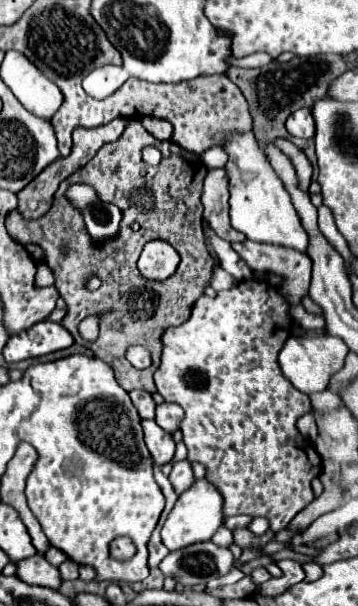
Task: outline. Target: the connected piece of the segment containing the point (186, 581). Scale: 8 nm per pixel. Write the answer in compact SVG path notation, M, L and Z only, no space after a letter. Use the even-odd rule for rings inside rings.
M211 540L197 542L183 550L169 552L159 568L165 576L175 576L175 580L183 586L197 586L227 574L233 568L233 554L229 548L221 548Z

